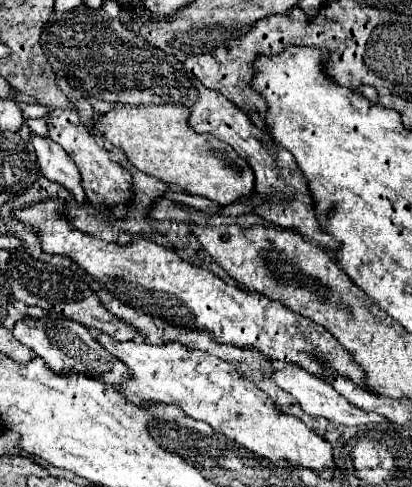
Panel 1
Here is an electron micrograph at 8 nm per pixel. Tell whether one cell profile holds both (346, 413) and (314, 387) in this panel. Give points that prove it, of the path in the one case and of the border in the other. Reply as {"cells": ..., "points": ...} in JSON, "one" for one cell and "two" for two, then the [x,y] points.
{"cells":"one","points":[[334,409],[334,397]]}

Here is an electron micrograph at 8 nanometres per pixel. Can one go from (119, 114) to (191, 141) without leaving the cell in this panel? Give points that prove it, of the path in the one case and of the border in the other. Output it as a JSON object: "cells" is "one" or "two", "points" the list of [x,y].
{"cells":"one","points":[[157,119],[170,133],[184,135]]}

